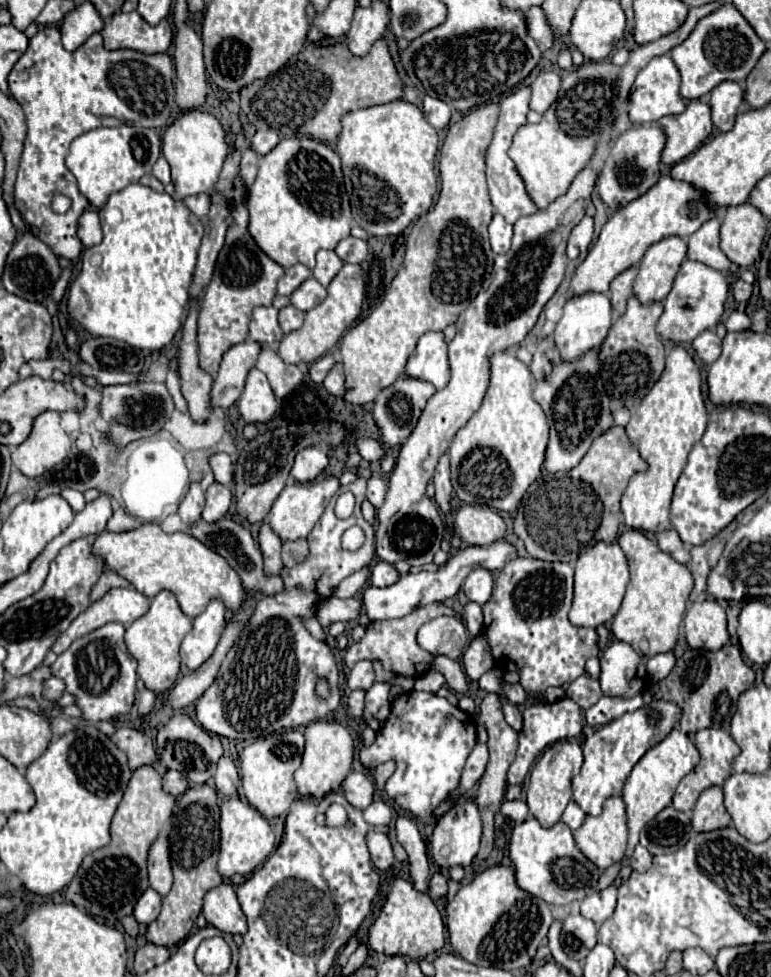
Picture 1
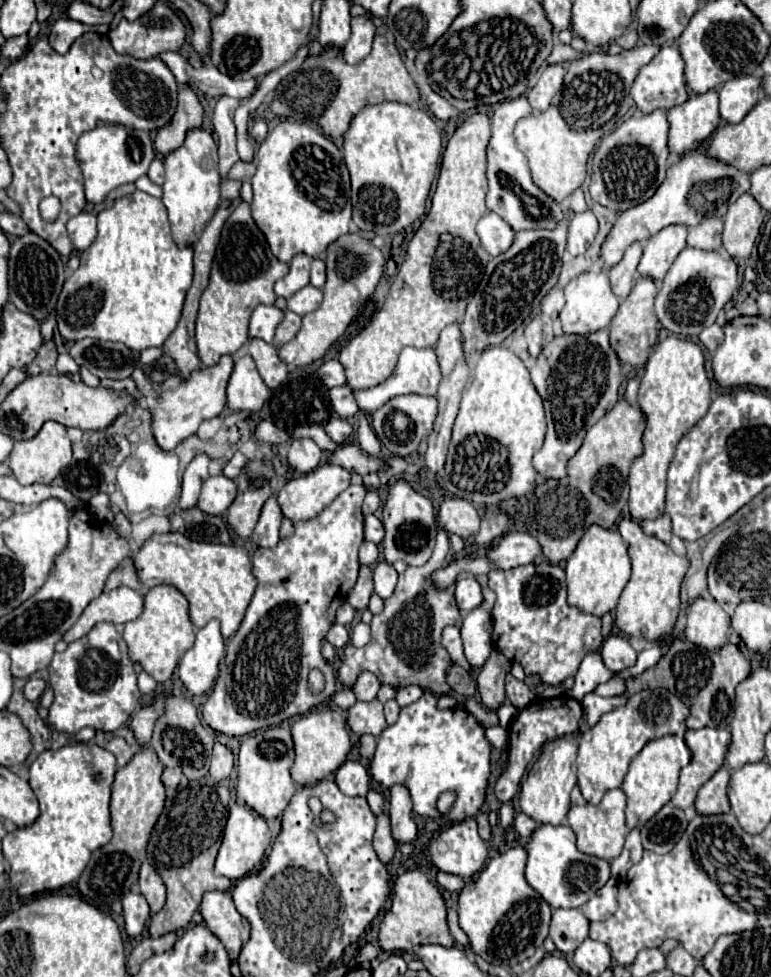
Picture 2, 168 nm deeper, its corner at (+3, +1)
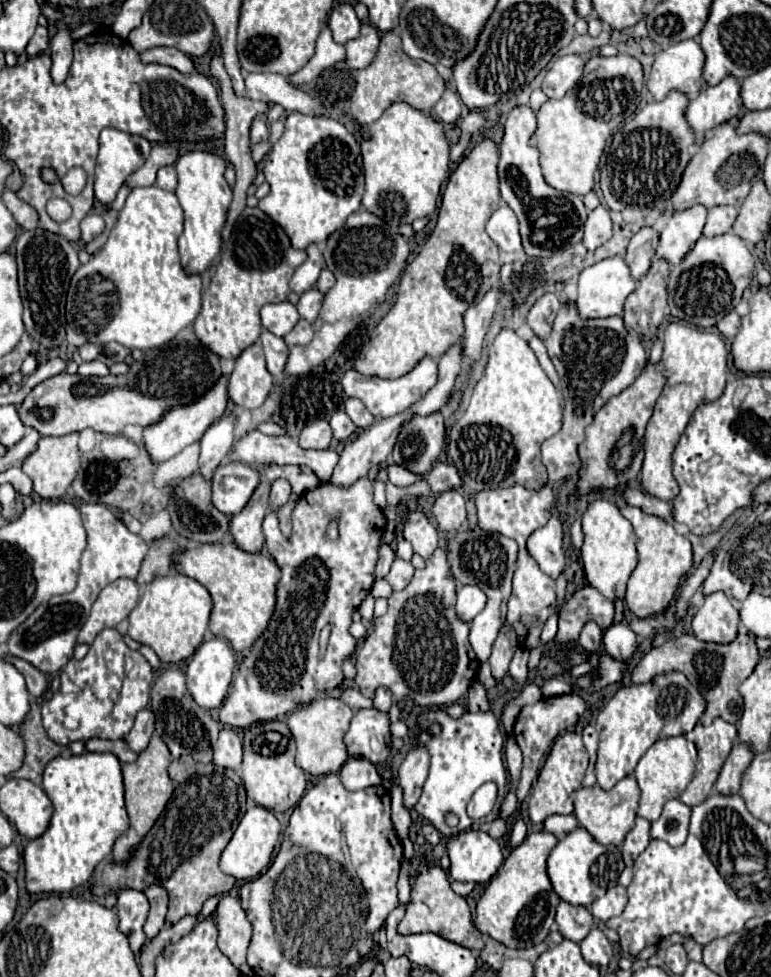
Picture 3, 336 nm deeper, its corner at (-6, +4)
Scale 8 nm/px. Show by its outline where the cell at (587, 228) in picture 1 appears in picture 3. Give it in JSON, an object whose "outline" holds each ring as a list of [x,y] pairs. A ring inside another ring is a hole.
{"outline":[[[597,206],[593,212],[589,212],[589,218],[585,222],[585,236],[583,244],[589,252],[599,248],[611,238],[611,218],[609,210],[603,206]]]}

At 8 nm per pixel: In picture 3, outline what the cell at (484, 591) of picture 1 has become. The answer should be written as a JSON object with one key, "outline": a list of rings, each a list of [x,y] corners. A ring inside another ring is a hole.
{"outline":[[[459,586],[457,588],[457,616],[471,622],[485,608],[485,592],[479,586]]]}

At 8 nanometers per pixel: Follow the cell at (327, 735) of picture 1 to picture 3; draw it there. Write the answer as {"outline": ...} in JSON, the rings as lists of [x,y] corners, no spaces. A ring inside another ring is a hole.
{"outline":[[[333,696],[317,698],[311,704],[291,712],[291,716],[287,718],[287,726],[297,742],[297,766],[301,766],[311,776],[325,776],[331,772],[339,772],[349,758],[343,736],[345,730],[349,730],[351,718],[353,710]]]}

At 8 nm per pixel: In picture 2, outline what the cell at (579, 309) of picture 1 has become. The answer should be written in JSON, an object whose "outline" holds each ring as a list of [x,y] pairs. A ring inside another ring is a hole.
{"outline":[[[606,271],[580,273],[566,285],[566,305],[560,311],[562,329],[564,333],[592,333],[592,331],[604,329],[610,325],[612,317],[616,315],[618,305],[620,305],[620,299],[612,293]]]}

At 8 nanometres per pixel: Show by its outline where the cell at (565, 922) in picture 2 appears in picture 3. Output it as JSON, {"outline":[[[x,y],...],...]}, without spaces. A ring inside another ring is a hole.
{"outline":[[[569,902],[559,904],[555,922],[557,922],[563,938],[567,938],[571,942],[581,942],[589,934],[589,930],[593,930],[593,926],[595,926],[595,920],[585,906],[575,906]]]}

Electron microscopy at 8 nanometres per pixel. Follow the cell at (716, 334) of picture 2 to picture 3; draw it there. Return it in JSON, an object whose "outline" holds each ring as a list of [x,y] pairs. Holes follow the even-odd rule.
{"outline":[[[729,312],[729,314],[717,324],[717,330],[719,330],[725,338],[733,338],[733,336],[739,332],[739,316],[737,316],[737,312]]]}

